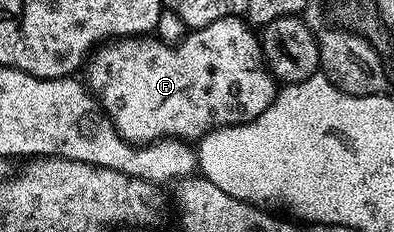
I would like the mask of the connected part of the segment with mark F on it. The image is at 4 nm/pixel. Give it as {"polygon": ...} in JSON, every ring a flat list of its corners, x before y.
{"polygon":[[242,16,217,19,200,29,192,29,178,45,166,45,164,41,159,40,154,35,128,35,108,40,106,43,100,44,90,54,85,65,86,68,85,84,87,88,91,90,95,100,99,102,99,106,103,108,108,119,114,123,116,131,123,136,124,141,137,145,146,145,152,141,164,139,197,143,206,133,212,133,215,129,224,129,227,125,244,125,246,121,257,119,257,115,264,113,273,103,277,92,277,82,272,77,271,70,268,69,267,63,263,59,263,47,260,38,257,36,256,30]]}

